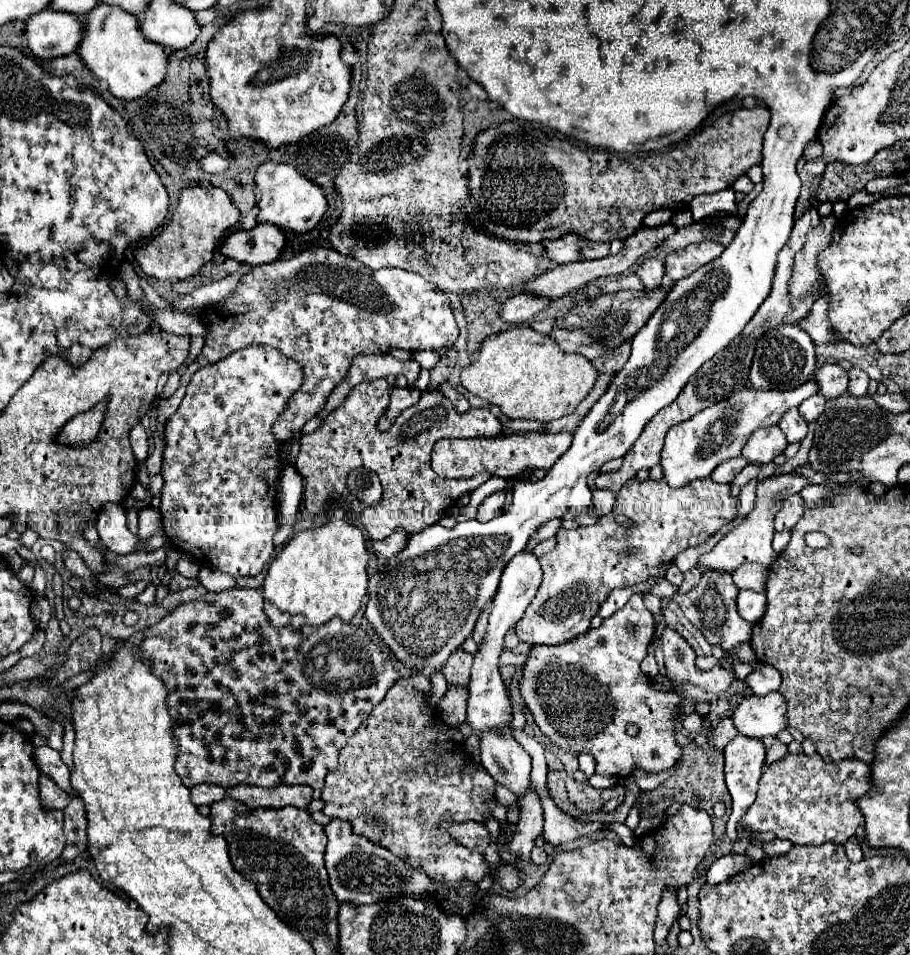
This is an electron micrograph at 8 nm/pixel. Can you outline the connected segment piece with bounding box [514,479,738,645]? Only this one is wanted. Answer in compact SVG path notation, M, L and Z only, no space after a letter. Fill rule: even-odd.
M630 479L616 495L616 505L612 513L600 517L596 525L578 527L578 529L564 529L564 527L558 529L558 545L550 553L540 557L544 577L538 587L538 593L528 605L524 617L514 627L520 641L528 645L538 645L538 643L558 645L588 631L590 619L598 613L600 603L610 595L612 589L632 587L648 579L658 565L674 561L674 557L680 551L688 547L698 547L700 543L708 541L714 533L722 529L722 525L734 521L736 505L738 505L738 499L732 497L730 485L720 485L720 483L714 483L712 479L700 479L676 491L672 491L664 481ZM618 515L628 515L636 523L636 527L632 531L622 529L616 523Z

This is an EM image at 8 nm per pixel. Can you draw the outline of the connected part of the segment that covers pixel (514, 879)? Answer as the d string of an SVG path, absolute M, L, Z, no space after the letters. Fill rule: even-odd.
M504 863L504 865L498 867L498 877L496 877L496 879L498 879L498 881L502 883L502 887L508 889L508 891L514 891L514 889L522 883L518 871L516 871L512 865L508 865L508 863Z

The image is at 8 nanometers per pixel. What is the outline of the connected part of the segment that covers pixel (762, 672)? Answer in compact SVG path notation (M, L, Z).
M756 663L756 669L746 677L746 685L752 689L754 695L768 695L772 691L778 691L782 683L782 675L778 669L766 663Z

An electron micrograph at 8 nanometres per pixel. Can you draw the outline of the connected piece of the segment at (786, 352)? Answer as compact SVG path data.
M782 325L768 331L756 345L756 355L750 369L750 383L756 391L766 389L794 389L812 379L816 365L814 343L798 325Z

